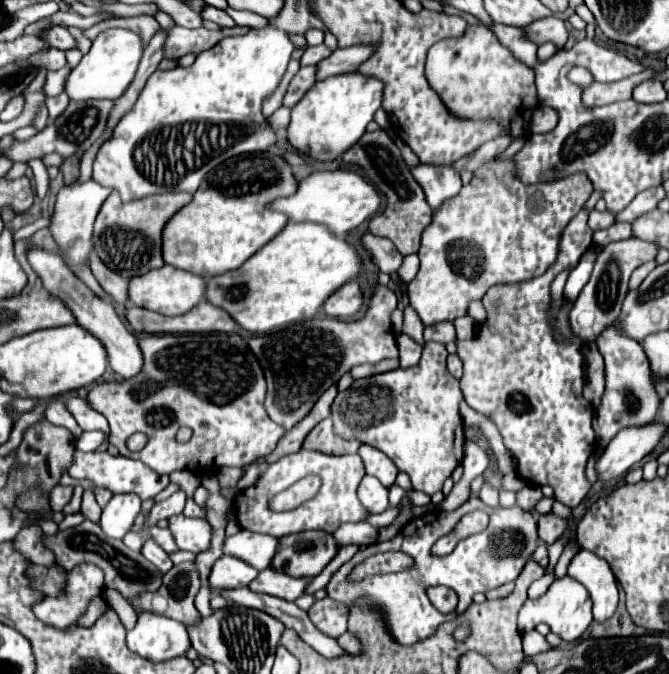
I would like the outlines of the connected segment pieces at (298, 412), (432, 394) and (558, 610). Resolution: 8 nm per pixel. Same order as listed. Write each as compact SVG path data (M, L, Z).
M377 286L367 314L355 322L341 322L329 316L293 324L285 330L253 336L247 344L259 358L267 378L265 408L273 422L291 430L301 422L325 390L357 364L377 364L385 358L399 358L397 340L391 324L391 312L397 308L397 296L387 286Z
M427 342L417 366L353 380L345 392L337 394L331 406L337 434L371 444L387 454L411 478L413 490L429 496L441 492L445 480L463 462L465 454L465 426L459 414L463 392L459 380L449 374L445 360L445 346Z
M567 576L561 580L555 580L549 586L549 590L545 592L545 596L541 596L539 600L527 600L517 619L520 632L532 630L539 623L549 624L551 632L557 634L567 644L575 644L583 636L583 632L589 628L591 620L593 620L591 598L589 598L587 590L583 590L583 586L579 586L579 582L575 582Z

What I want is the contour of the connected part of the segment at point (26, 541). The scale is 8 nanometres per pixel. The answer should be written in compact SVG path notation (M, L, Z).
M29 526L29 528L21 528L19 534L13 540L13 548L17 552L21 552L27 560L35 562L35 564L43 564L43 566L51 566L55 562L51 562L49 558L43 558L43 544L39 542L39 534L41 528L39 526Z

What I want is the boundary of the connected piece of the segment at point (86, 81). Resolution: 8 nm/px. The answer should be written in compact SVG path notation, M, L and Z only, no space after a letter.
M125 28L105 30L93 40L91 50L81 58L77 68L71 70L65 92L69 94L71 100L83 100L83 98L117 100L133 82L141 56L143 56L143 40L139 34Z

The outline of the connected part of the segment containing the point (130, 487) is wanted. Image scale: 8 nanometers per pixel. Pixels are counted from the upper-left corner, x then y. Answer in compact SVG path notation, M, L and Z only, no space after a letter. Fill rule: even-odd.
M75 450L73 462L69 466L69 476L71 478L77 478L77 480L85 480L87 478L97 488L105 488L111 494L127 494L127 492L133 492L141 500L153 498L155 494L159 494L169 484L169 478L167 476L155 474L143 462L125 458L125 456L111 456L109 452L81 452L81 450Z

